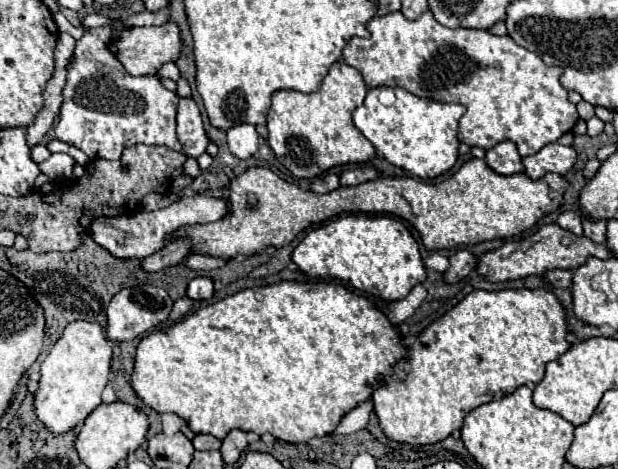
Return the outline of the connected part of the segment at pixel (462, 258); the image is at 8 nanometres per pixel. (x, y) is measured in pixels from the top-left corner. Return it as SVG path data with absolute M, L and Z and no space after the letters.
M458 250L452 258L450 258L450 268L446 270L444 278L446 282L460 282L462 278L466 278L470 272L474 272L478 266L478 258L468 252L468 250Z

